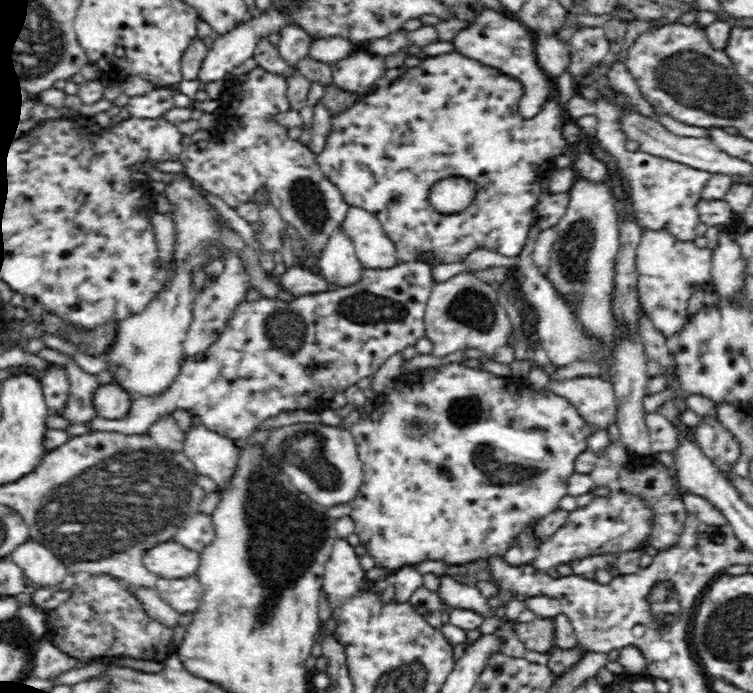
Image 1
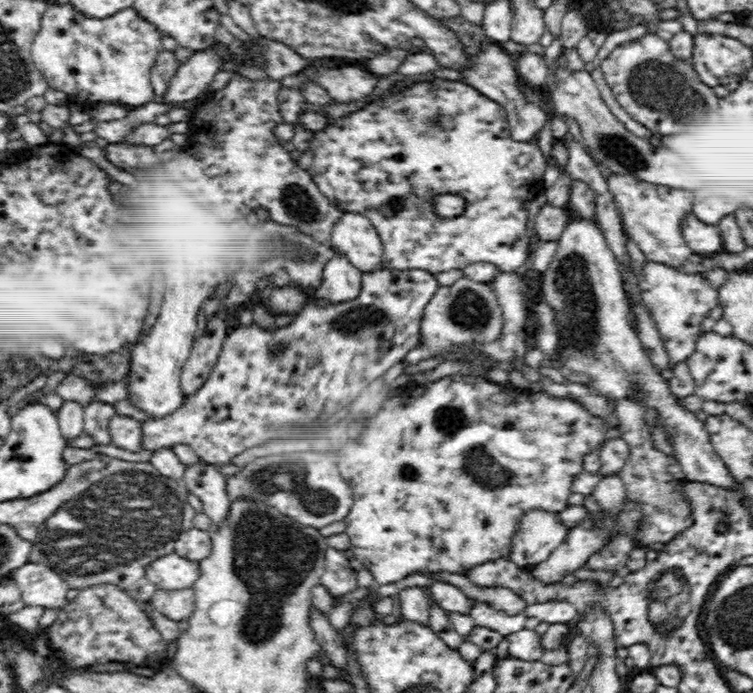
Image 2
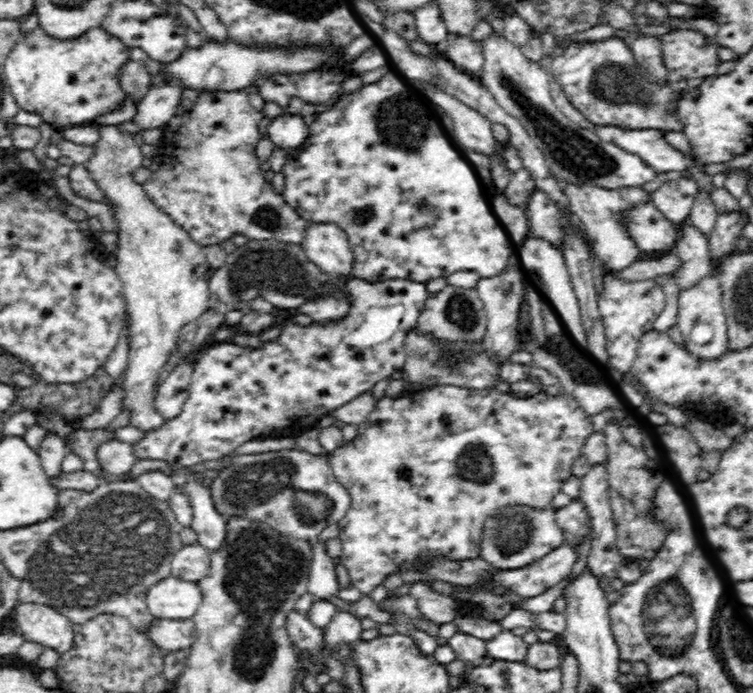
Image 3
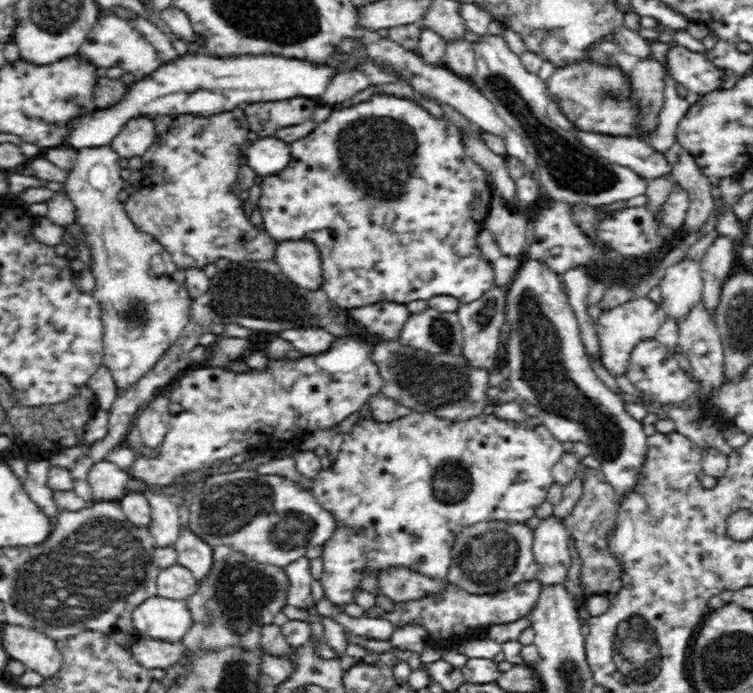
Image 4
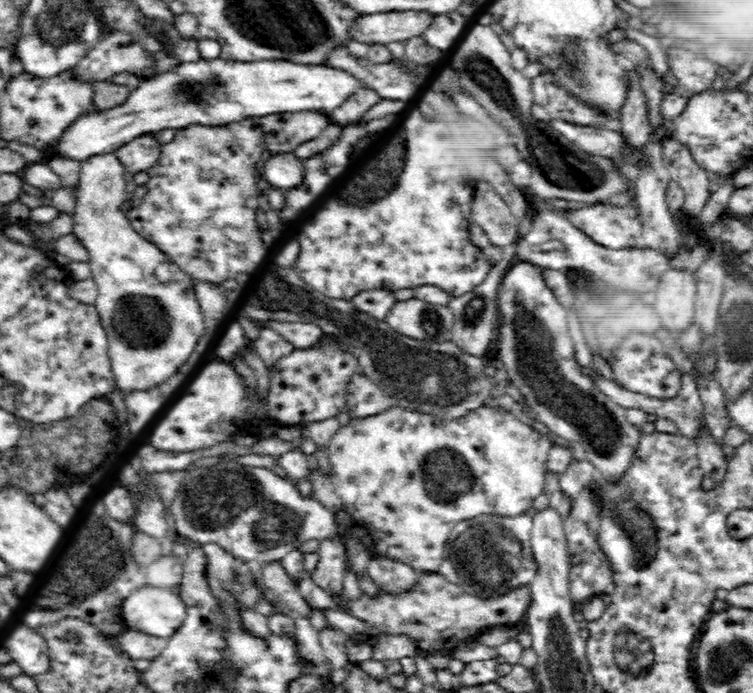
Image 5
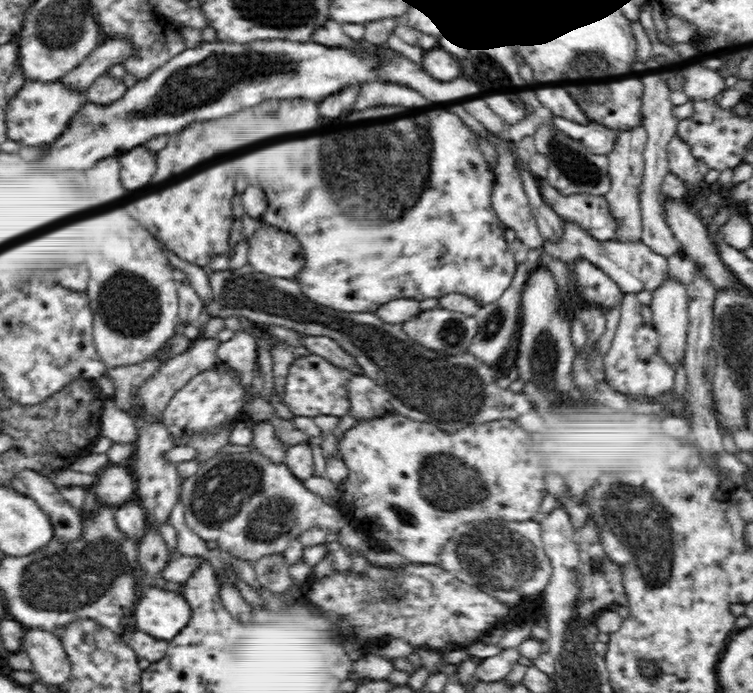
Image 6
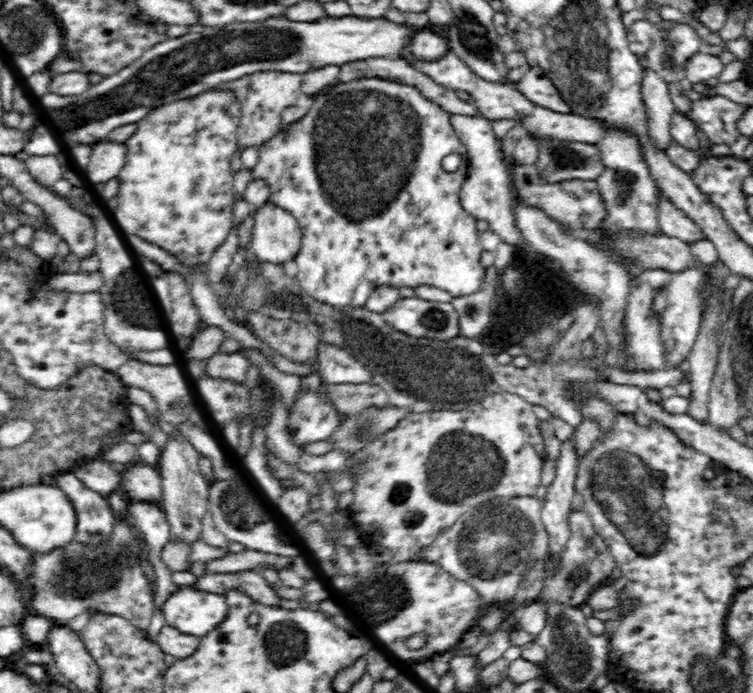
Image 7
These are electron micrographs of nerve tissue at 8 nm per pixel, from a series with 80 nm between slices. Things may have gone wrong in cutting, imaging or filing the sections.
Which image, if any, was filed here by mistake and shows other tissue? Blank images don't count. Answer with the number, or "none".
none

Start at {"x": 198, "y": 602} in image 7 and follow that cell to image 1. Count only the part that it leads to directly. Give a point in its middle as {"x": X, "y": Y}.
{"x": 169, "y": 561}

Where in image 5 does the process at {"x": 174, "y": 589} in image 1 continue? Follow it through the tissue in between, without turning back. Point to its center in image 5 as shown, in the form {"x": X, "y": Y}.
{"x": 138, "y": 645}

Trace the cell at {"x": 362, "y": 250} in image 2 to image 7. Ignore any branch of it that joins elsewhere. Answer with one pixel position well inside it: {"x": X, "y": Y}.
{"x": 276, "y": 237}

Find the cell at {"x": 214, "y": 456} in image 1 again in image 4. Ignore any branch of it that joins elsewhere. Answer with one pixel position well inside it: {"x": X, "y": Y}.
{"x": 193, "y": 553}

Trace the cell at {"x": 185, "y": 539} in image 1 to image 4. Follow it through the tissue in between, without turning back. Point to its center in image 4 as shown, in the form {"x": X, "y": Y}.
{"x": 177, "y": 582}

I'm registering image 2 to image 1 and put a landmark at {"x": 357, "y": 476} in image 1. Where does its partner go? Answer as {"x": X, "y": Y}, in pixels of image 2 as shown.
{"x": 345, "y": 495}

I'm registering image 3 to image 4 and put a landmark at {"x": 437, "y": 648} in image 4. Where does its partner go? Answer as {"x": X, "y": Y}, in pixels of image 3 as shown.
{"x": 462, "y": 627}

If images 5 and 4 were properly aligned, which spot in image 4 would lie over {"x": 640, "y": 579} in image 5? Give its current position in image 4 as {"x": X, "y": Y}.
{"x": 644, "y": 582}

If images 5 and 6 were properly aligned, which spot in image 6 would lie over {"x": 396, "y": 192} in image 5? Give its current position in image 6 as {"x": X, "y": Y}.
{"x": 419, "y": 188}

